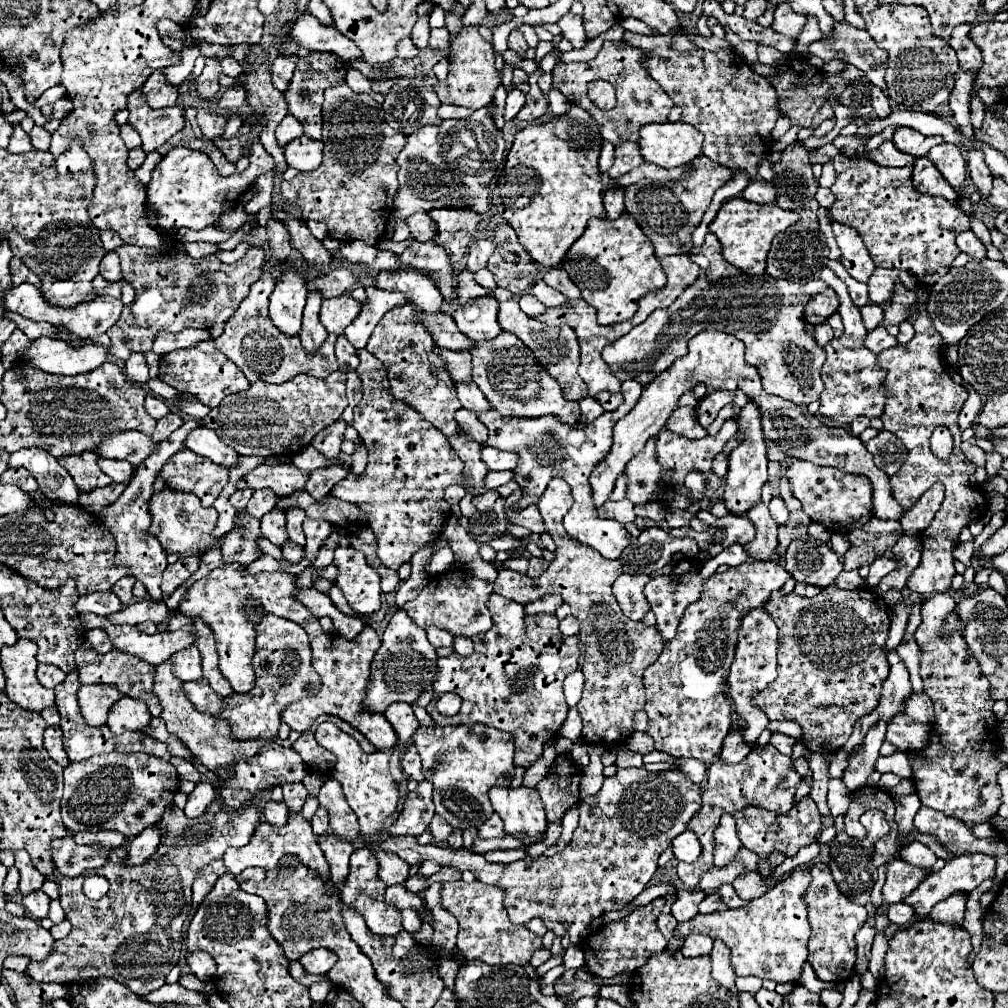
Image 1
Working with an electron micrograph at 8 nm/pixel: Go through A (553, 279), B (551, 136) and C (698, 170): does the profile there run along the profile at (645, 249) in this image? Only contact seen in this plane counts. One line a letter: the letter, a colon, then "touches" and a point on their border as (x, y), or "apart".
A: touches (572, 280)
B: touches (581, 235)
C: touches (644, 233)

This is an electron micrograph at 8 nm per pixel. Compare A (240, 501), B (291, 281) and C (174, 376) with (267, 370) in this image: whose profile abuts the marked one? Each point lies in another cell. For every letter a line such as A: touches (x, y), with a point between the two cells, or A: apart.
A: apart
B: touches (271, 318)
C: touches (232, 361)

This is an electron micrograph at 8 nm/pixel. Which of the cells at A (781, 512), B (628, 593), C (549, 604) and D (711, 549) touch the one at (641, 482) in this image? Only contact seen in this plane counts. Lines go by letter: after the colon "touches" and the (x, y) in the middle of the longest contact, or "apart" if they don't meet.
A: apart
B: apart
C: apart
D: apart

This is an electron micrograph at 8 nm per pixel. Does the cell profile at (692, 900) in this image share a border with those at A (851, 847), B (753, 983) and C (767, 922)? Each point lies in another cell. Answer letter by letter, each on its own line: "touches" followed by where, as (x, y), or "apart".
A: apart
B: apart
C: touches (689, 919)

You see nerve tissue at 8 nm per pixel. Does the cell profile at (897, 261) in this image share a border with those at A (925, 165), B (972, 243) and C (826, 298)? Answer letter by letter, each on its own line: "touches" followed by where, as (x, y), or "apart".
A: touches (927, 193)
B: touches (955, 239)
C: apart

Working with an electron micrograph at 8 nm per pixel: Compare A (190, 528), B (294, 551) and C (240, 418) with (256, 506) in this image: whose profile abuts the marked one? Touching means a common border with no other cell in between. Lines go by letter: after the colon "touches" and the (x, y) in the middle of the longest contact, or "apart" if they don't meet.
A: apart
B: apart
C: apart

